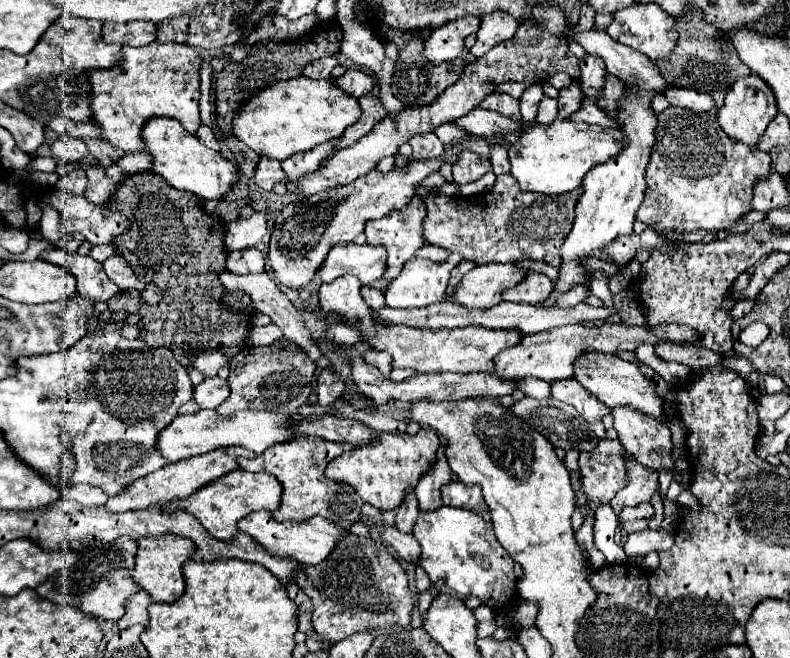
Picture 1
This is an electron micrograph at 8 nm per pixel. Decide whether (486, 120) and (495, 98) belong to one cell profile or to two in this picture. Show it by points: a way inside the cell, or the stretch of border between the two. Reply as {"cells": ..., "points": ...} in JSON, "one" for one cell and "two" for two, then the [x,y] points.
{"cells":"two","points":[[480,106],[484,109],[497,111],[498,113],[500,113],[500,115],[508,116],[510,119],[522,121]]}

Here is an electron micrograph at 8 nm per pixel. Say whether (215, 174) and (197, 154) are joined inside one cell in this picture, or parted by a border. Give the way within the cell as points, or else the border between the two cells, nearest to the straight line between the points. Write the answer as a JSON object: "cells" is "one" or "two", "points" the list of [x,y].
{"cells":"one","points":[[199,169]]}

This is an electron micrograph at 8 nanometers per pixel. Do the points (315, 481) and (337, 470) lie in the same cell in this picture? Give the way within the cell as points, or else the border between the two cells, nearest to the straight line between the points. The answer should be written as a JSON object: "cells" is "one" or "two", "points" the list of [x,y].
{"cells":"two","points":[[353,446],[350,452],[342,453],[333,461],[330,461],[330,464],[324,469],[324,473],[332,481],[351,485],[363,502]]}

